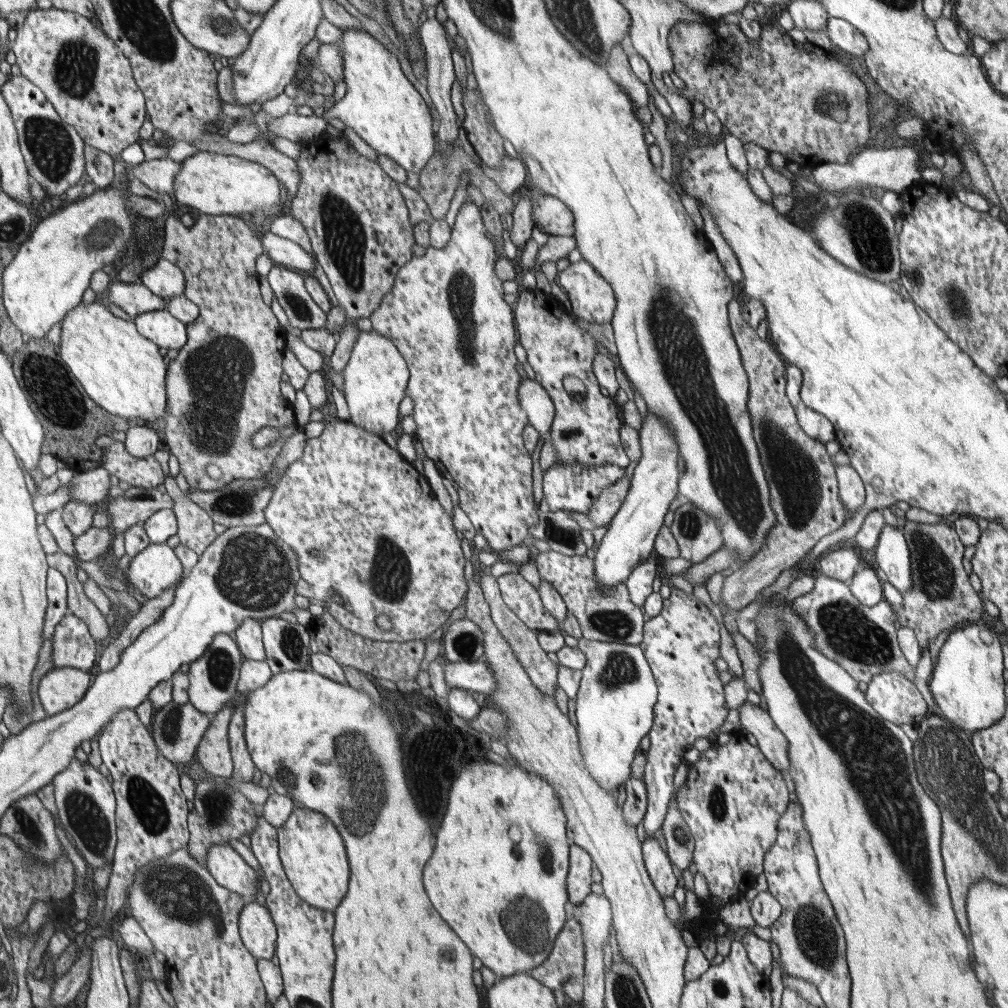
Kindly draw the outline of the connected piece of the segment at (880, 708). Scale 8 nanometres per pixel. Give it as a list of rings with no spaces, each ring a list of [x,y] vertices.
[[[880,673],[868,683],[865,694],[872,708],[888,722],[918,726],[929,711],[915,684],[900,673]]]

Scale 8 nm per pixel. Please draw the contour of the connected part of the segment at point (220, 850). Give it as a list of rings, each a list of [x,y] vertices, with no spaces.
[[[213,844],[205,866],[220,886],[242,895],[246,901],[255,900],[259,876],[230,844]]]

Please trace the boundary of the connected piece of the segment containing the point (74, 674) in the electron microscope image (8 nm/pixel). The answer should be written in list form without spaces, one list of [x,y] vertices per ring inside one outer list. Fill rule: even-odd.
[[[62,667],[53,668],[43,677],[37,692],[42,706],[52,716],[82,701],[90,687],[90,672]]]

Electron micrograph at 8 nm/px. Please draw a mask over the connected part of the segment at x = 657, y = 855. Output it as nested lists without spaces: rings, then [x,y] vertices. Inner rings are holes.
[[[660,835],[647,837],[642,842],[643,859],[654,888],[663,896],[673,896],[679,872],[665,851]]]

